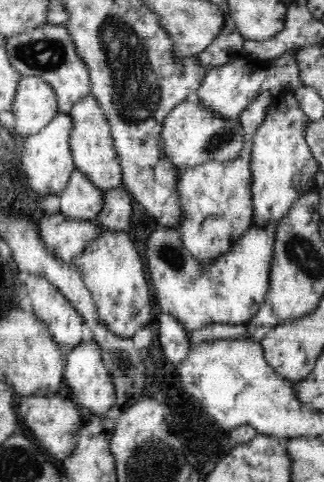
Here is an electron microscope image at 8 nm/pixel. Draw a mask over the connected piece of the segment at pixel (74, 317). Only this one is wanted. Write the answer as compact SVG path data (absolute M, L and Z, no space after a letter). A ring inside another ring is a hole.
M31 275L26 287L35 317L47 325L61 350L68 351L80 345L83 320L67 297L42 276Z

